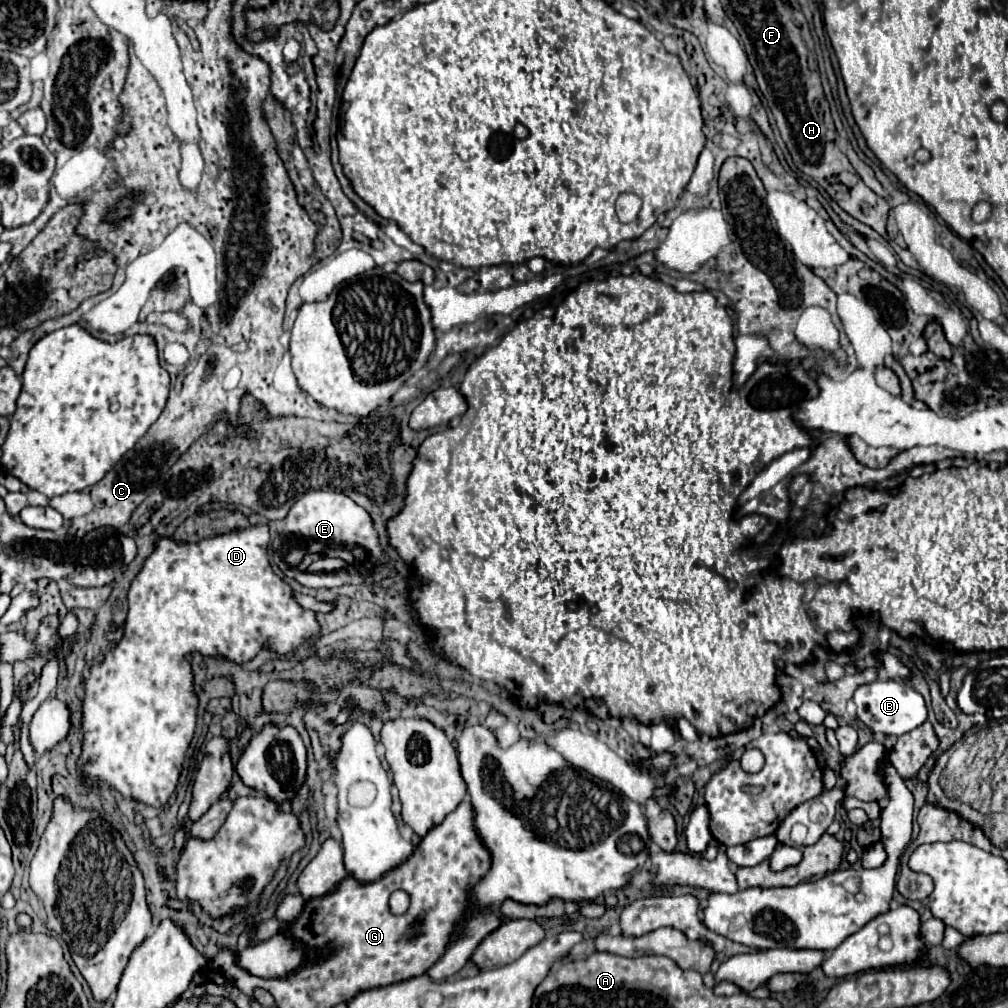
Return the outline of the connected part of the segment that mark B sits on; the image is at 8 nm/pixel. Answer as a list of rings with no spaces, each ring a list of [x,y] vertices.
[[[874,681],[862,685],[856,689],[852,699],[856,703],[858,719],[872,731],[880,731],[886,735],[904,735],[920,727],[928,719],[924,697],[918,691],[914,691],[908,683],[902,681]]]

